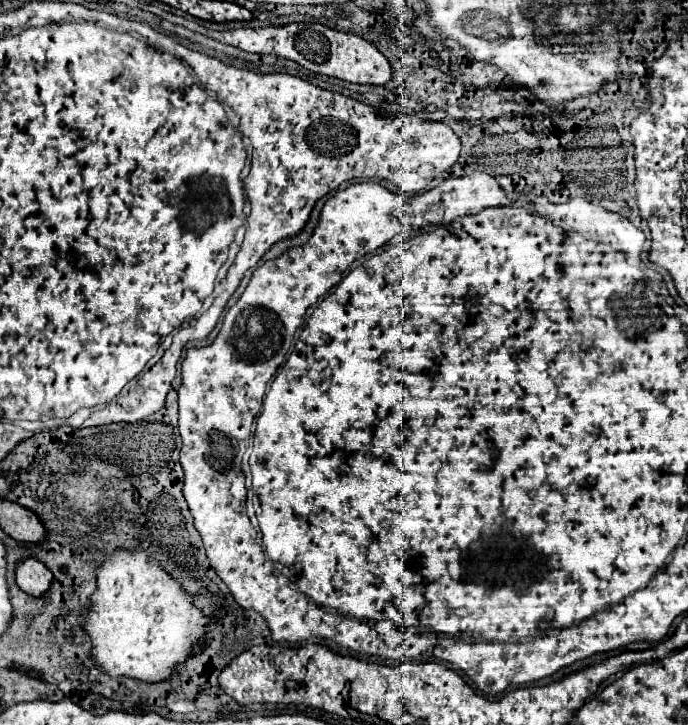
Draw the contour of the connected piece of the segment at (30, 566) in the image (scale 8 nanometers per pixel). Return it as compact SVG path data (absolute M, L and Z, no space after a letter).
M27 558L27 562L23 562L23 566L17 566L15 578L17 578L19 588L23 588L27 594L31 594L35 598L43 596L53 584L51 570L35 558Z

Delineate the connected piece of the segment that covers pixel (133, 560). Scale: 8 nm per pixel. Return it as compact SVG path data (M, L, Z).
M137 548L133 554L117 552L103 566L97 568L97 592L91 596L91 610L87 612L85 632L93 642L93 658L109 676L129 676L143 682L159 682L169 676L175 664L183 662L193 644L201 642L205 636L205 618L187 596L181 586L177 586L177 598L173 598L173 578L149 560L147 554Z

